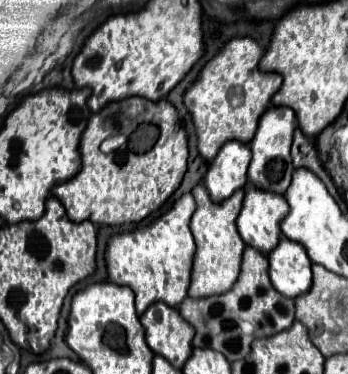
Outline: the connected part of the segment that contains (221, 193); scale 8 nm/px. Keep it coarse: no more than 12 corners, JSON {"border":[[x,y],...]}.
{"border":[[223,144],[209,164],[205,188],[213,202],[247,184],[249,146]]}

